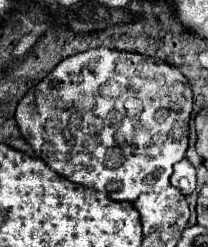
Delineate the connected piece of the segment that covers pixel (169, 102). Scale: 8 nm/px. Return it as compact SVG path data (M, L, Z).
M100 47L64 59L30 89L18 103L16 123L22 137L50 169L78 185L102 191L114 201L134 203L142 193L168 187L174 163L184 159L188 149L192 105L190 85L176 67L154 57Z

